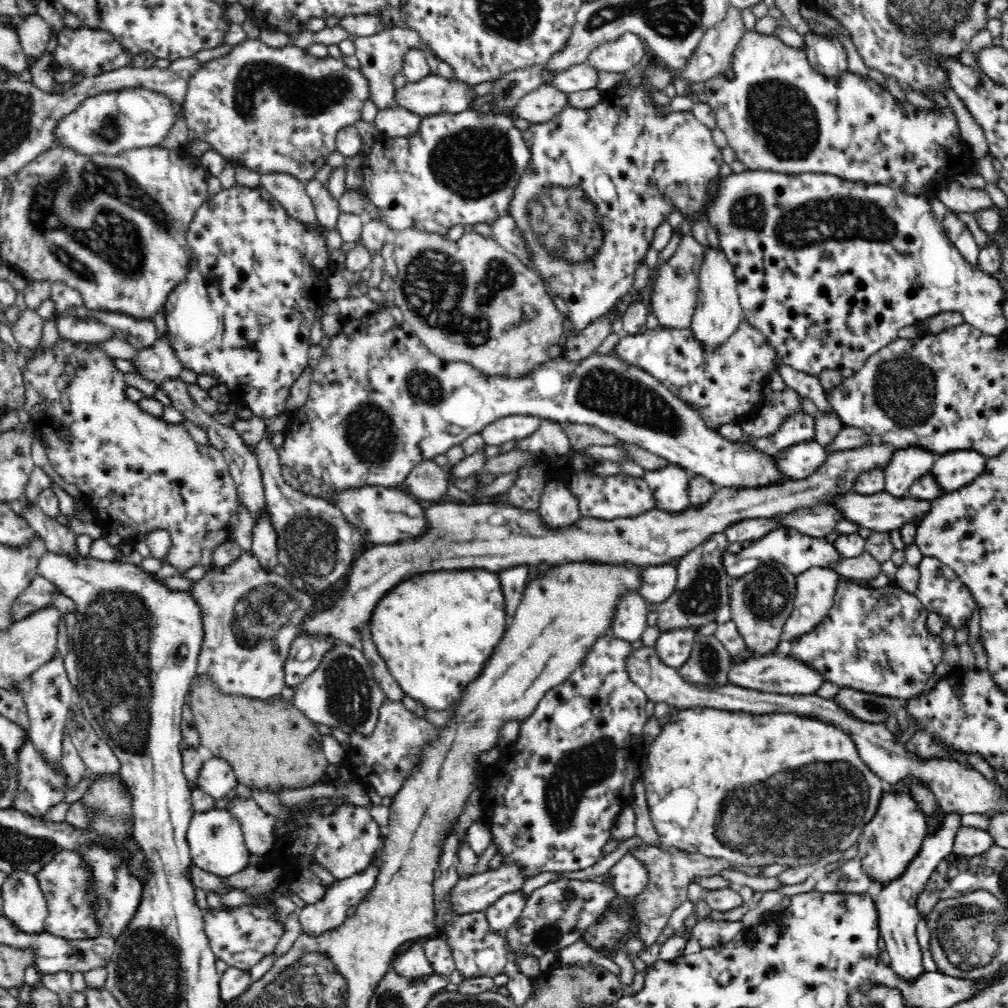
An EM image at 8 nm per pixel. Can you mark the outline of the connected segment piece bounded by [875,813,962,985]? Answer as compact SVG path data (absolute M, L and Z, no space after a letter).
M956 813L945 815L938 829L925 838L921 852L910 862L908 870L897 881L884 886L875 898L879 916L879 933L885 940L885 950L890 956L889 966L895 976L898 976L899 980L906 981L908 985L913 985L913 982L917 981L918 977L924 976L926 972L922 966L922 950L916 938L916 924L920 920L917 900L939 862L953 852L955 836L961 826L960 815Z

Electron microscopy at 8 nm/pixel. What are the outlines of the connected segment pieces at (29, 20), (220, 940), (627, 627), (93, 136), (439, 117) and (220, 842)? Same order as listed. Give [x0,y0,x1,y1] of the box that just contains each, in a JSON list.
[[18,15,50,60],[204,899,284,970],[608,591,649,642],[54,87,178,157],[360,110,531,235],[187,809,253,876]]

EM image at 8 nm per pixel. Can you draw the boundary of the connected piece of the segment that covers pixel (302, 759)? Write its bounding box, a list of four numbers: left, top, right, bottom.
[189,676,329,797]

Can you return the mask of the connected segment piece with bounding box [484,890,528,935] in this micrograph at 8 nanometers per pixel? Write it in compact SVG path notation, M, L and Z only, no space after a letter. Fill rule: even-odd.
M519 890L506 893L485 908L484 915L486 915L490 929L501 935L506 934L508 928L520 918L527 897Z

